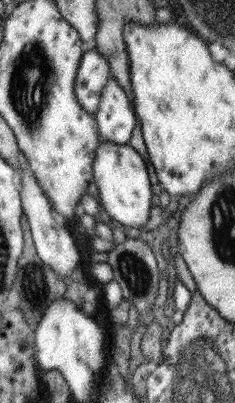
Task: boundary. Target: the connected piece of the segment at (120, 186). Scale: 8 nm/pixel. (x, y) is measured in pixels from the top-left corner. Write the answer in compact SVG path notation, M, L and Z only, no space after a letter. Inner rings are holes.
M101 138L96 154L93 156L92 172L92 182L97 185L103 212L123 226L142 229L149 219L149 210L153 205L151 182L140 153L129 144L113 143Z

